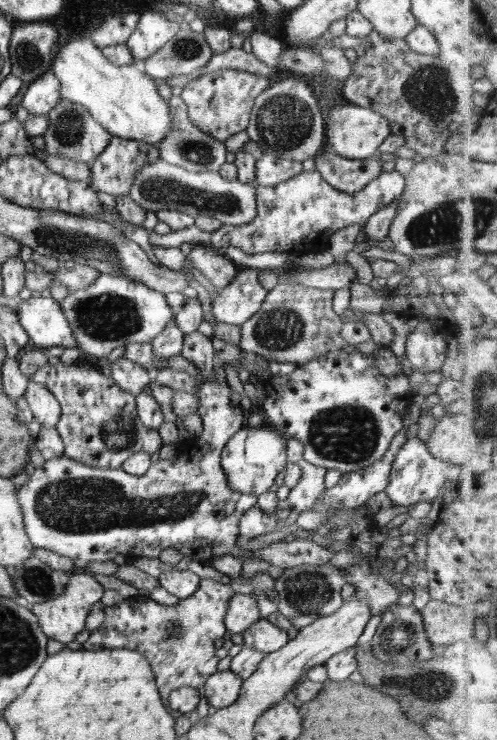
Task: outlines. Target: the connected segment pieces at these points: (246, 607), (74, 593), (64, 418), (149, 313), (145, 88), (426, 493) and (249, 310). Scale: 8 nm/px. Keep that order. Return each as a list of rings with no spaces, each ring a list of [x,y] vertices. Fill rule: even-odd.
[[[236,593],[230,598],[224,616],[224,624],[228,635],[242,634],[248,626],[260,619],[259,616],[258,600],[254,597],[254,593]]]
[[[74,571],[70,573],[64,592],[52,600],[33,604],[30,609],[37,616],[42,632],[50,640],[58,640],[62,644],[74,642],[76,634],[80,634],[86,628],[86,618],[93,604],[100,601],[104,596],[104,586],[93,574]]]
[[[81,357],[71,365],[52,360],[29,380],[47,386],[61,404],[61,418],[56,429],[64,441],[63,456],[91,468],[115,470],[124,465],[128,456],[138,452],[152,455],[165,445],[158,430],[146,428],[140,420],[136,396],[122,390],[97,364]]]
[[[100,274],[87,288],[70,290],[60,307],[82,352],[97,359],[106,357],[114,348],[130,343],[152,342],[175,316],[165,295],[126,276]]]
[[[74,34],[60,48],[56,45],[50,70],[58,77],[62,98],[84,106],[92,118],[113,136],[158,147],[172,132],[170,103],[160,95],[154,79],[136,69],[135,64],[111,63],[90,37]]]
[[[414,437],[407,439],[392,461],[389,484],[385,488],[385,492],[394,505],[407,507],[420,501],[438,503],[463,477],[464,475],[459,471],[457,464],[447,464],[444,460],[433,457],[425,442]]]
[[[246,268],[237,272],[235,278],[224,288],[219,289],[212,301],[215,321],[240,328],[250,321],[267,295],[268,288],[263,286],[261,273]]]

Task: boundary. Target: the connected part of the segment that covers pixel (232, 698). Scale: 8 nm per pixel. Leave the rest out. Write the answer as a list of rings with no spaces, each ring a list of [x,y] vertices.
[[[229,669],[212,674],[204,685],[203,696],[211,710],[224,708],[236,702],[241,692],[243,679]]]

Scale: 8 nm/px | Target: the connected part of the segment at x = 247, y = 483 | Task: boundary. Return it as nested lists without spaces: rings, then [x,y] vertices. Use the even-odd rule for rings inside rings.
[[[265,424],[261,427],[244,426],[225,444],[221,466],[232,489],[242,494],[260,496],[275,489],[287,465],[287,441],[283,433]]]

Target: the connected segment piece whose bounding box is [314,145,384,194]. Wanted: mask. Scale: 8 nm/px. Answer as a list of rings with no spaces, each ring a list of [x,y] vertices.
[[[326,145],[316,154],[314,160],[315,170],[322,175],[325,182],[345,194],[363,190],[368,182],[380,175],[384,163],[380,158],[348,160],[329,150]]]

